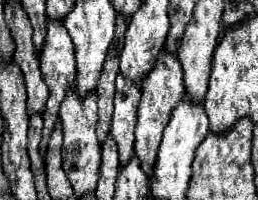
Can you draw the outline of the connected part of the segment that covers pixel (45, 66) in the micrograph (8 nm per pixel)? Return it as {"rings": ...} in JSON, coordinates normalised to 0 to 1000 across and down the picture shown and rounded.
{"rings":[[[182,95],[182,175],[174,175],[167,245],[151,265],[151,315],[159,315],[159,365],[174,385],[174,415],[190,435],[190,495],[182,495],[182,535],[174,535],[174,565],[167,565],[174,625],[167,625],[167,675],[159,675],[159,765],[174,775],[190,675],[205,655],[205,625],[213,625],[221,585],[229,585],[229,525],[236,525],[236,505],[252,485],[252,455],[260,455],[267,415],[291,405],[291,375],[298,375],[283,205],[267,195],[267,165],[252,155],[252,125],[244,125],[236,95]]]}

